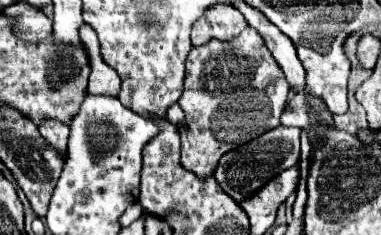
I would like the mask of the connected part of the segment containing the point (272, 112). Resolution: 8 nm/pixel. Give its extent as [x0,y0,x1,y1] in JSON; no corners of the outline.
[178,27,290,179]

